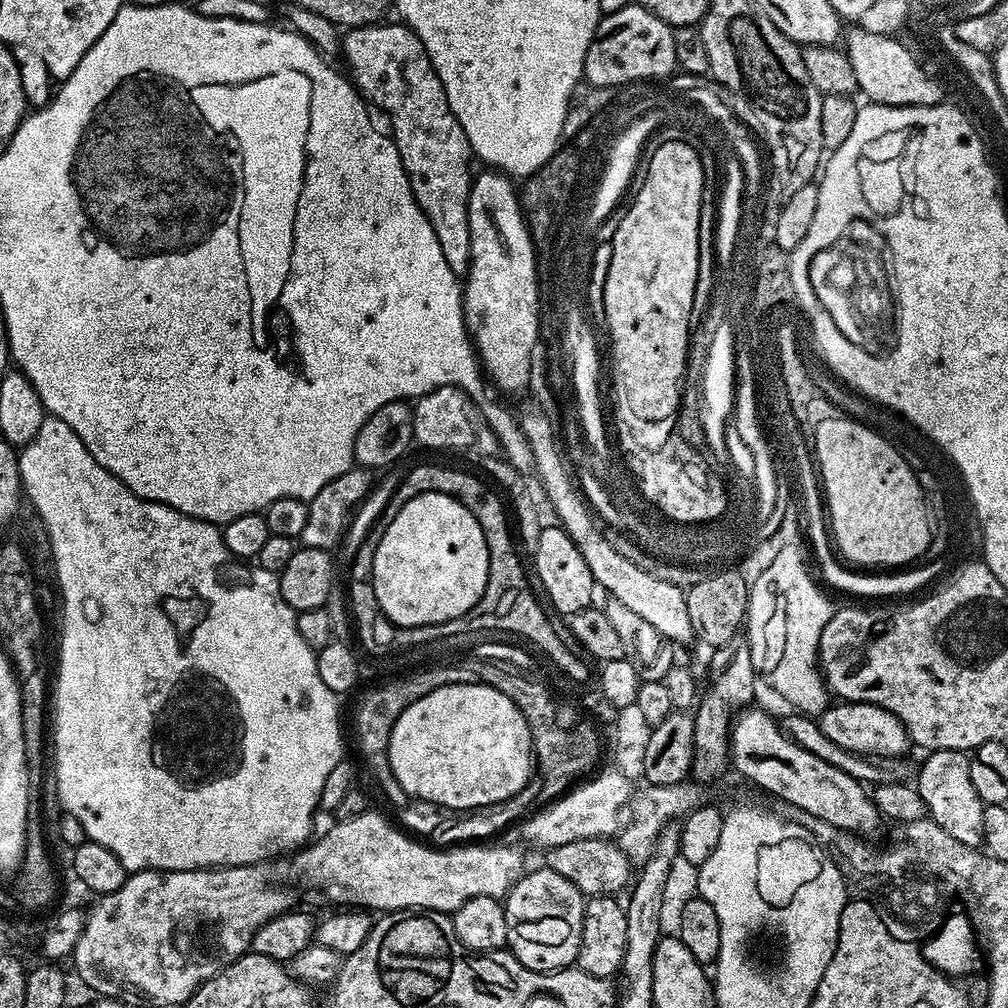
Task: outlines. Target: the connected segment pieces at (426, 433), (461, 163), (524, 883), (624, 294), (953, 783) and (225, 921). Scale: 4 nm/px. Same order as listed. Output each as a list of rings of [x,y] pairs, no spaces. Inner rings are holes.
[[[435,388],[433,392],[427,392],[415,401],[412,410],[412,434],[417,445],[425,444],[428,448],[468,448],[475,440],[477,453],[492,454],[498,448],[496,436],[490,430],[490,426],[484,420],[476,403],[457,388]]]
[[[377,22],[362,28],[347,29],[342,36],[342,60],[348,63],[350,79],[365,101],[372,106],[377,104],[388,115],[392,123],[390,135],[400,151],[414,198],[434,226],[434,235],[438,238],[438,246],[442,246],[442,255],[446,257],[450,270],[454,270],[454,274],[460,278],[467,273],[470,262],[468,195],[474,179],[474,172],[469,167],[474,159],[472,147],[468,145],[458,118],[450,110],[446,90],[416,33],[403,22],[388,23]]]
[[[540,866],[537,872],[525,871],[508,889],[506,899],[503,901],[508,931],[507,947],[518,958],[518,962],[522,962],[522,966],[530,970],[539,972],[553,972],[559,968],[573,967],[576,964],[576,956],[580,953],[585,899],[574,886],[574,882],[566,882],[562,874],[554,874],[554,870],[546,866]]]
[[[665,139],[658,144],[661,151],[657,152],[657,159],[646,164],[646,182],[642,182],[642,190],[638,190],[631,197],[632,205],[628,208],[628,213],[616,222],[613,227],[612,257],[609,262],[609,270],[605,278],[604,286],[604,315],[603,319],[608,320],[608,332],[612,335],[612,350],[610,350],[610,360],[620,360],[620,377],[628,401],[640,416],[648,416],[648,420],[660,420],[660,416],[668,416],[672,412],[676,389],[674,388],[674,378],[680,376],[680,360],[684,360],[684,340],[689,336],[691,318],[691,304],[694,302],[695,284],[698,282],[699,272],[699,218],[700,207],[703,200],[704,172],[703,164],[697,152],[681,141]]]
[[[958,750],[929,751],[924,760],[924,765],[918,768],[920,781],[918,787],[922,794],[922,802],[927,815],[946,834],[958,838],[958,842],[966,842],[966,846],[980,848],[984,842],[982,834],[982,814],[984,803],[978,798],[978,790],[974,790],[974,782],[970,782],[970,766],[968,765],[969,753]]]
[[[267,863],[238,864],[235,866],[221,866],[219,868],[195,868],[185,872],[158,872],[149,870],[147,872],[134,872],[124,881],[123,886],[110,894],[99,897],[92,909],[87,909],[84,917],[84,929],[76,943],[70,960],[76,963],[76,972],[80,980],[88,988],[96,991],[95,995],[100,998],[124,998],[129,992],[132,996],[141,996],[152,1004],[180,1004],[187,1005],[188,999],[193,996],[203,984],[210,978],[214,978],[227,964],[237,960],[239,956],[245,955],[252,947],[254,934],[263,924],[270,922],[270,918],[280,916],[289,911],[288,892],[280,884],[272,881],[268,873]]]

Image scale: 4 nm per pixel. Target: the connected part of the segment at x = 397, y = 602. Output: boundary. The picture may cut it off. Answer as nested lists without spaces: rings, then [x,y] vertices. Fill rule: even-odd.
[[[423,492],[410,498],[378,542],[370,583],[384,619],[397,629],[415,630],[467,616],[488,585],[482,526],[453,496]]]

